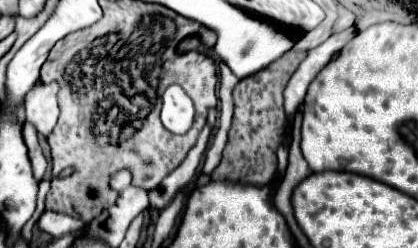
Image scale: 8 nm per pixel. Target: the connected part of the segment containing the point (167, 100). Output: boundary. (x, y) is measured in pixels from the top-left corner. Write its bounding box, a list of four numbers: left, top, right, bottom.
[160,85,194,133]

